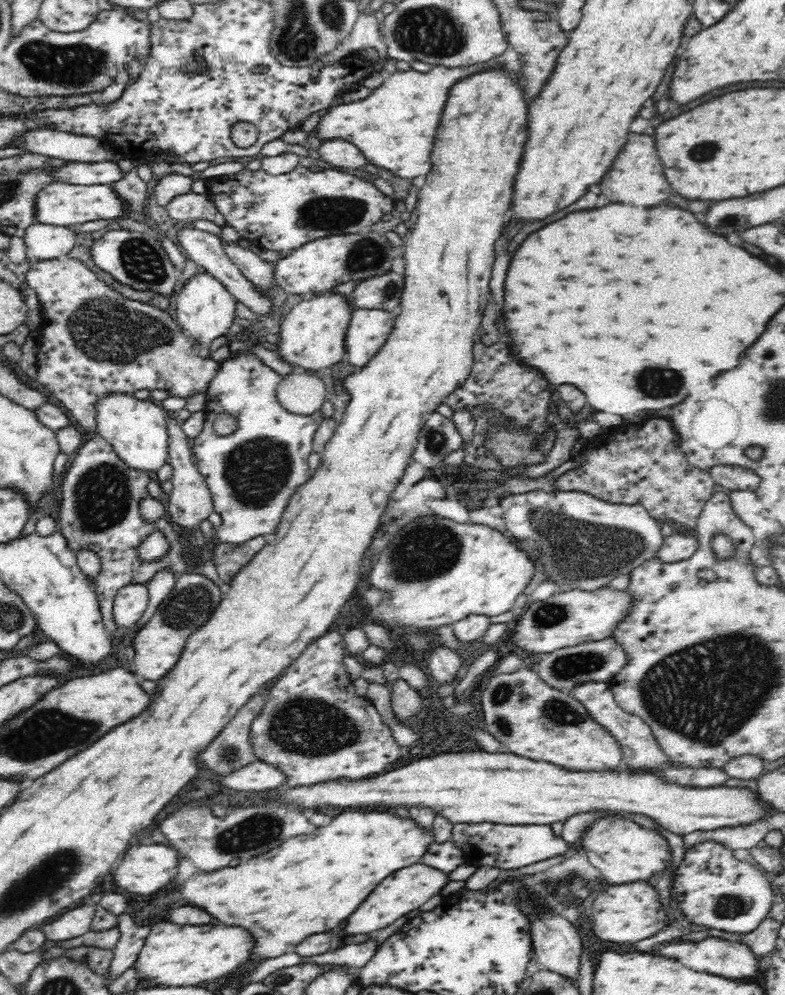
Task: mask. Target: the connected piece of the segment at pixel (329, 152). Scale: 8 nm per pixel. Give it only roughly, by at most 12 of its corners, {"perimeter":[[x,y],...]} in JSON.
{"perimeter":[[344,138],[322,139],[323,165],[360,173],[360,148]]}

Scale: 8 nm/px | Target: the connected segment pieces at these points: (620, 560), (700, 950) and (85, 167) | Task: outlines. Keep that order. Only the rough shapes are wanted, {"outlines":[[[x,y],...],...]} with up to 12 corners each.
{"outlines":[[[511,494],[496,509],[546,579],[596,590],[665,545],[642,505]],[[716,936],[670,939],[654,952],[692,970],[754,978],[759,960]],[[76,161],[57,180],[110,185],[126,178],[116,162]]]}

